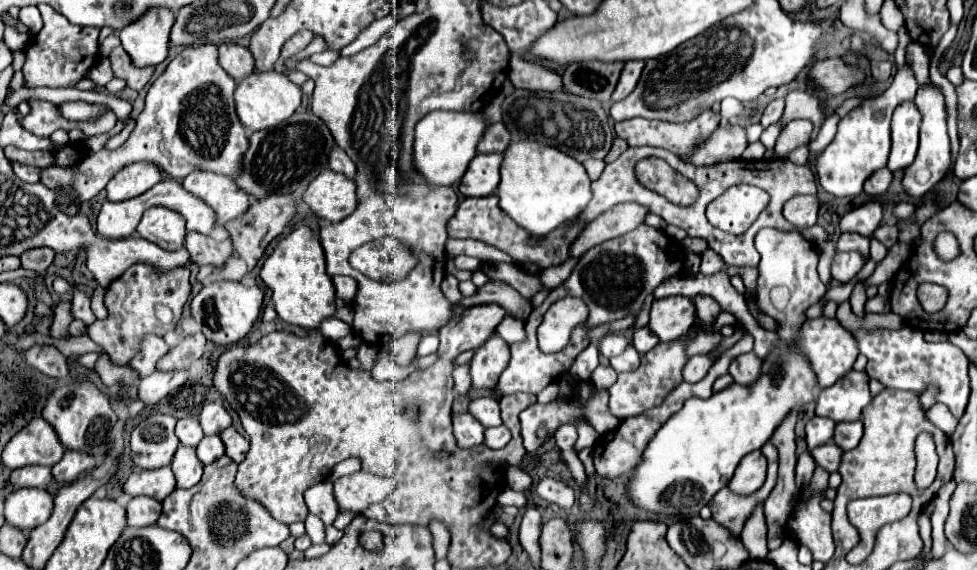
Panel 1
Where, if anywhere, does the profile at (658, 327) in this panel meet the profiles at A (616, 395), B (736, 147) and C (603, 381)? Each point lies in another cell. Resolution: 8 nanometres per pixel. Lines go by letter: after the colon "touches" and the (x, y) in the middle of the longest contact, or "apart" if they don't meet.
A: touches (671, 341)
B: apart
C: apart

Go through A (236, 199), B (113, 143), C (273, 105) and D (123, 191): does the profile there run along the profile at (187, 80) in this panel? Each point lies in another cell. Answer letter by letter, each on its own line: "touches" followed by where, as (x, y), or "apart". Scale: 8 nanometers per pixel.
A: touches (207, 171)
B: touches (126, 139)
C: touches (236, 110)
D: touches (133, 163)

